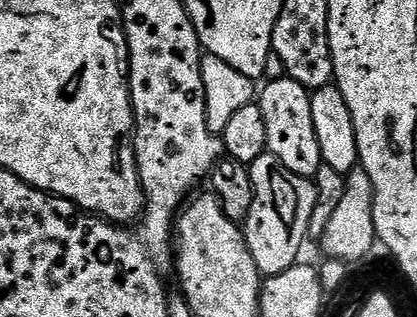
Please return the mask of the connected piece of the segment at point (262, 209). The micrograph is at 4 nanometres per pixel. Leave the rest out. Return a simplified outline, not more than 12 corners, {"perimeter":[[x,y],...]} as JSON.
{"perimeter":[[264,154],[249,164],[246,244],[263,276],[299,262],[317,189]]}

